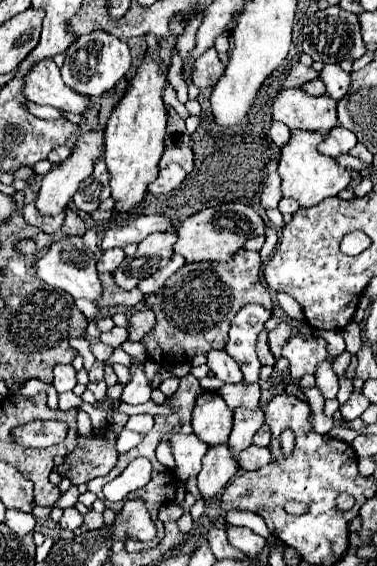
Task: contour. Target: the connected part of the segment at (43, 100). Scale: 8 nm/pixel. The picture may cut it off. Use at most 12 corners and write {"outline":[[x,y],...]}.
{"outline":[[51,57],[31,67],[23,95],[37,105],[83,113],[89,97],[61,81]]}

